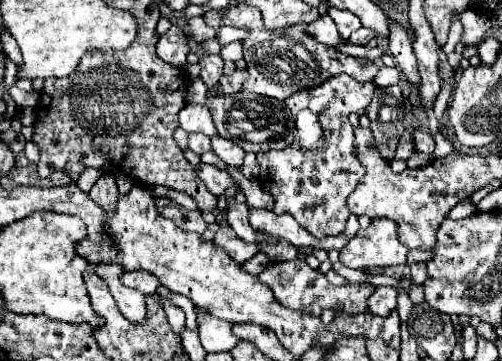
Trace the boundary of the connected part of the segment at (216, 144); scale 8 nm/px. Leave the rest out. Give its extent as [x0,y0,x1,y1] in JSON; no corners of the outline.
[211,136,245,168]

